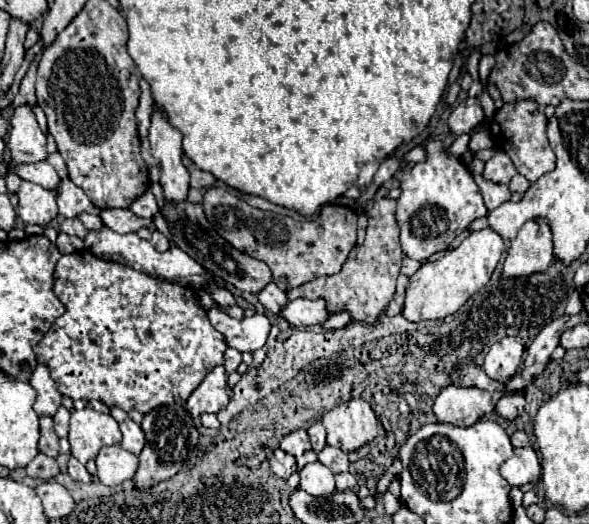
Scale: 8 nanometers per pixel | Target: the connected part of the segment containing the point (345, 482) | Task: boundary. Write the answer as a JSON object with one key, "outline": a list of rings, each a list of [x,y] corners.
{"outline":[[[349,472],[337,474],[335,480],[337,480],[337,490],[353,490],[357,486],[357,480]]]}

